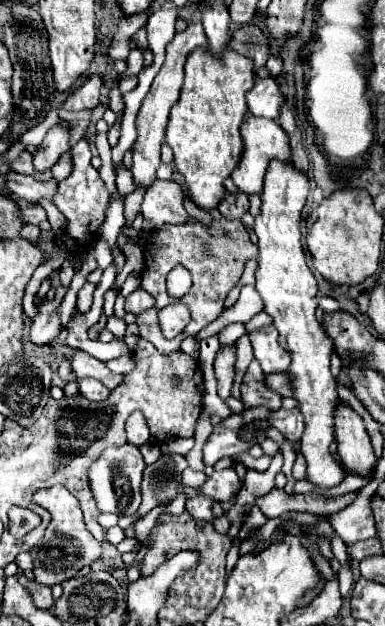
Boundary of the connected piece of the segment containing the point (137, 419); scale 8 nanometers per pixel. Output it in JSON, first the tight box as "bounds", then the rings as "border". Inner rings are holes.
{"bounds":[127,411,149,447],"border":[[[133,411],[127,419],[127,443],[141,447],[145,441],[149,441],[149,427],[145,425],[145,417],[141,411]]]}

